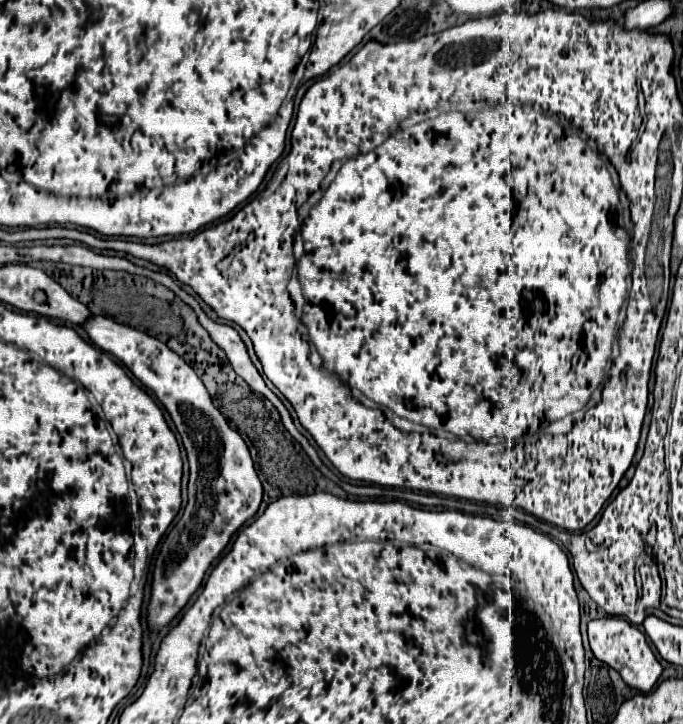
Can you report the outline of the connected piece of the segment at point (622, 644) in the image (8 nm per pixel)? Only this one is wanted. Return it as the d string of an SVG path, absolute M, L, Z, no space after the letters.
M605 617L605 619L593 619L589 621L589 645L593 655L607 663L609 667L613 667L615 671L621 673L623 681L629 687L635 687L643 693L651 691L653 685L657 683L657 679L663 673L661 663L657 661L657 657L653 655L645 635L639 631L637 625L631 625L625 619L617 619L617 617Z

